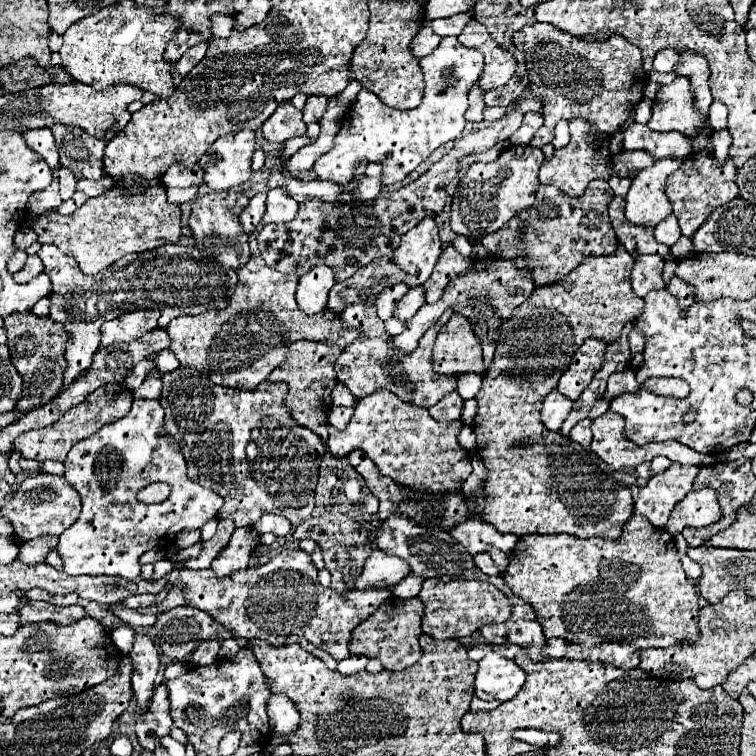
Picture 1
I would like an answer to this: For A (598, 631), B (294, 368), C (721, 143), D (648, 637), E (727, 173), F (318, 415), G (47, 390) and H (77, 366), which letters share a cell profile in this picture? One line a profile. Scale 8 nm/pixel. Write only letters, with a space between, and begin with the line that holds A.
A D
B F
C
E
G
H

